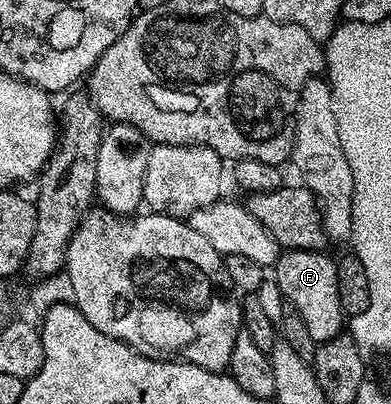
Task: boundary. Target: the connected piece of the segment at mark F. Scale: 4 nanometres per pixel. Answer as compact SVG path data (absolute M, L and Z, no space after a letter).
M286 250L273 265L272 279L278 284L289 307L297 312L308 329L308 334L315 345L328 342L332 338L343 335L344 313L340 306L340 286L336 286L336 270L338 265L335 257L325 256L325 251L304 252Z

